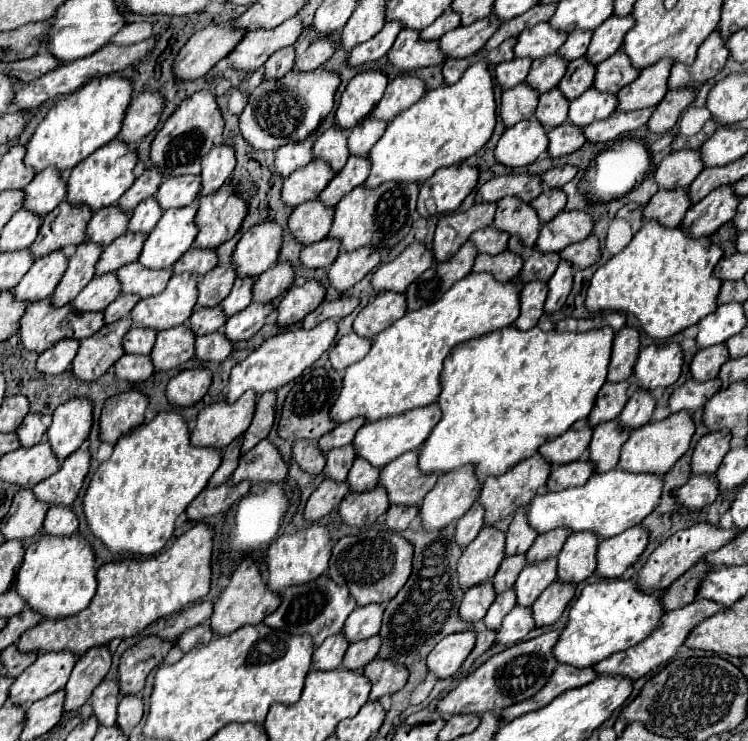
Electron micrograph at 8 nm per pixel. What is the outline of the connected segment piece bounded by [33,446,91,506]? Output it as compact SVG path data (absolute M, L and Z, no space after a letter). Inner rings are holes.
M83 446L63 462L59 472L41 480L35 486L35 490L33 490L35 496L43 502L49 502L49 504L71 506L83 486L89 466L91 466L91 452Z

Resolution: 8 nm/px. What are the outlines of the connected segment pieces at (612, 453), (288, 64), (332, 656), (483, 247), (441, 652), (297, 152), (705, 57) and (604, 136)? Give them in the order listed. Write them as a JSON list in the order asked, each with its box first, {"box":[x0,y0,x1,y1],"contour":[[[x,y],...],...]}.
[{"box":[589,420,631,472],"contour":[[[619,420],[595,426],[593,440],[589,444],[591,460],[595,462],[595,472],[607,472],[617,466],[621,446],[627,442],[629,434],[631,434],[629,428],[623,428]]]},{"box":[265,46,295,80],"contour":[[[285,46],[277,52],[273,52],[273,56],[269,56],[269,60],[265,62],[265,78],[267,80],[275,80],[275,78],[283,78],[285,72],[289,72],[295,64],[295,48],[293,46]]]},{"box":[313,632,349,670],"contour":[[[343,632],[337,636],[329,636],[313,654],[313,668],[315,670],[333,670],[339,668],[345,652],[347,652],[349,642],[345,640]]]},{"box":[471,224,509,254],"contour":[[[493,224],[473,232],[473,236],[471,236],[471,242],[477,246],[477,250],[485,252],[485,254],[503,252],[507,248],[507,240],[509,240],[509,234],[497,232],[497,228],[493,228]]]},{"box":[427,630,475,678],"contour":[[[471,630],[445,636],[427,656],[429,670],[435,672],[439,678],[453,676],[473,650],[473,644],[475,644],[475,634]]]},{"box":[275,140,313,178],"contour":[[[301,140],[301,142],[293,142],[293,144],[285,144],[281,148],[277,148],[275,152],[275,168],[277,172],[287,178],[289,174],[293,174],[297,168],[309,164],[313,160],[313,142]]]},{"box":[669,30,729,88],"contour":[[[713,30],[709,34],[709,38],[701,44],[697,58],[693,64],[673,64],[671,68],[671,76],[669,76],[669,88],[681,88],[681,86],[691,86],[691,88],[699,88],[707,82],[707,78],[713,78],[719,74],[719,70],[723,68],[729,50],[725,48],[727,40],[721,36],[721,32]]]},{"box":[585,108,655,142],"contour":[[[645,108],[645,110],[633,110],[633,112],[615,112],[613,116],[593,122],[585,126],[585,138],[589,142],[609,142],[615,140],[627,132],[633,132],[641,126],[647,124],[649,116],[653,114],[655,108]]]}]

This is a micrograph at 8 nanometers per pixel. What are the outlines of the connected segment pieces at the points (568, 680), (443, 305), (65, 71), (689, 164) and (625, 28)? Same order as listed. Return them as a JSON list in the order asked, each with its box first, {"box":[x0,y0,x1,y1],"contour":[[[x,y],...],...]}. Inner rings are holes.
[{"box":[499,664,597,722],"contour":[[[561,664],[561,666],[557,666],[557,672],[553,672],[553,676],[549,678],[549,684],[545,684],[545,688],[541,688],[541,692],[537,692],[537,696],[533,696],[533,700],[523,700],[521,704],[513,704],[513,706],[505,708],[503,712],[499,712],[499,720],[501,722],[511,722],[517,716],[523,716],[527,712],[539,710],[539,708],[547,706],[559,694],[563,694],[563,692],[567,692],[571,688],[585,686],[585,684],[593,682],[595,678],[597,676],[595,676],[593,668],[577,670],[573,666]]]},{"box":[331,272,521,424],"contour":[[[471,272],[463,280],[453,284],[437,302],[427,304],[421,310],[407,312],[403,318],[399,318],[391,326],[387,326],[373,340],[373,348],[363,360],[355,362],[353,366],[347,368],[345,378],[343,378],[341,396],[337,398],[335,406],[331,408],[331,418],[337,424],[347,422],[355,416],[365,416],[367,422],[375,422],[375,420],[395,416],[405,410],[427,406],[427,404],[435,402],[437,396],[441,394],[443,360],[451,352],[451,348],[461,342],[467,342],[471,338],[511,326],[519,316],[519,292],[521,292],[521,288],[513,280],[499,282],[489,272]]]},{"box":[13,40,153,112],"contour":[[[143,40],[139,44],[133,44],[133,46],[103,46],[99,48],[97,52],[81,58],[81,60],[75,60],[75,62],[69,62],[69,64],[61,64],[59,68],[55,68],[53,72],[47,72],[45,76],[37,78],[37,80],[31,80],[27,84],[21,84],[13,96],[13,104],[17,110],[21,112],[31,112],[35,108],[39,108],[45,100],[49,98],[55,98],[59,94],[71,94],[75,90],[79,90],[83,84],[87,84],[89,80],[93,78],[99,78],[99,76],[109,76],[109,74],[115,74],[115,72],[121,72],[125,70],[129,64],[133,64],[135,60],[141,60],[151,48],[153,48],[153,40]]]},{"box":[655,150,705,190],"contour":[[[675,150],[661,160],[655,170],[655,180],[659,188],[675,190],[689,188],[689,184],[699,176],[705,166],[701,164],[699,150]]]},{"box":[587,14,635,66],"contour":[[[629,14],[629,16],[611,16],[607,18],[595,32],[593,32],[593,40],[589,44],[589,50],[587,50],[587,58],[589,62],[593,62],[595,66],[603,60],[607,60],[611,54],[615,54],[621,44],[623,44],[623,38],[625,34],[635,26],[635,18]]]}]

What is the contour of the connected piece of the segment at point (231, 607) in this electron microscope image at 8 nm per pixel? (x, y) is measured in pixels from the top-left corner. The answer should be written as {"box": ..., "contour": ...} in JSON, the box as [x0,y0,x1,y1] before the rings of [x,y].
{"box":[211,558,281,634],"contour":[[[245,558],[235,570],[235,574],[231,576],[229,586],[223,590],[223,594],[215,602],[215,610],[211,614],[211,628],[215,634],[229,634],[247,624],[259,624],[263,622],[265,616],[273,614],[279,608],[279,604],[281,604],[281,596],[269,590],[269,586],[261,578],[261,570],[255,564],[255,560]]]}

